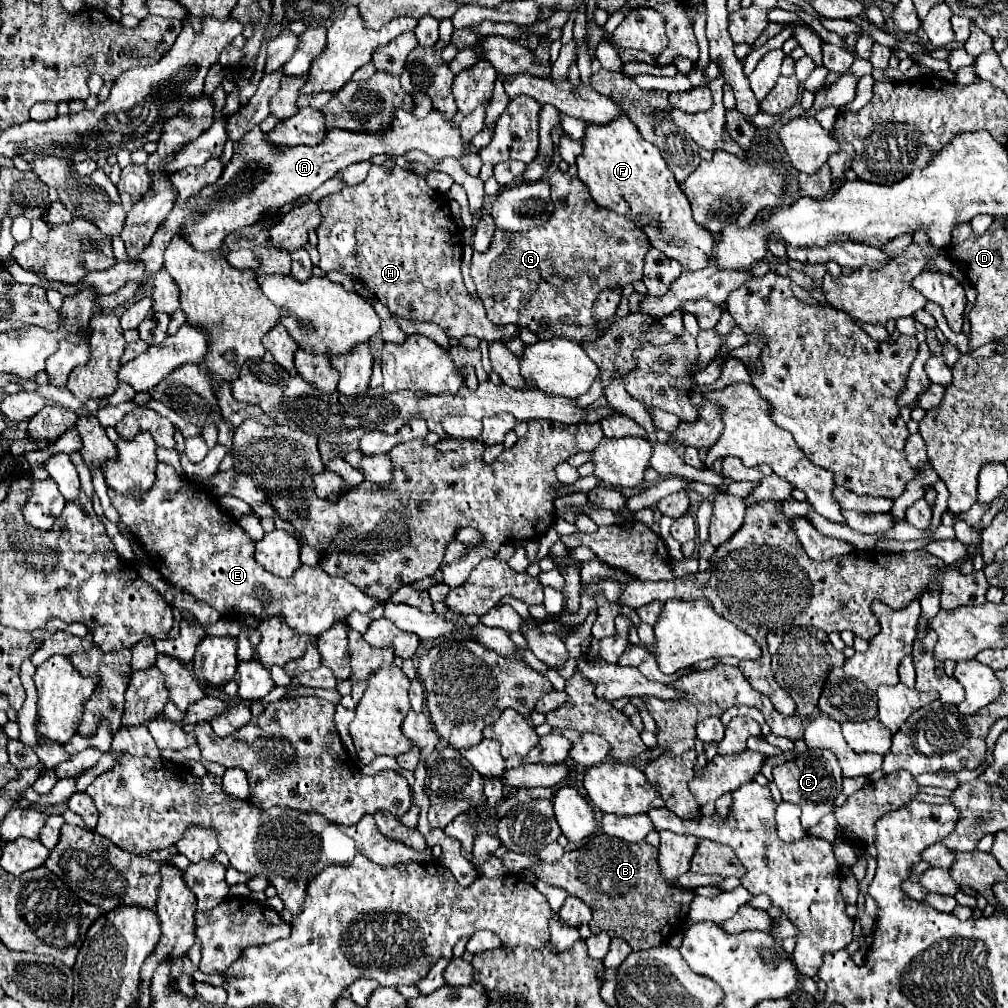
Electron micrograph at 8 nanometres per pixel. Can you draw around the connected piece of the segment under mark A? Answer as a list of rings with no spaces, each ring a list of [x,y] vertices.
[[[396,111],[388,131],[382,129],[380,133],[352,133],[346,129],[330,129],[324,141],[314,147],[298,145],[280,151],[270,149],[264,141],[260,127],[256,127],[238,141],[232,161],[224,167],[224,173],[216,183],[204,187],[198,195],[190,197],[184,205],[176,205],[168,213],[148,247],[144,247],[144,251],[140,253],[140,257],[134,259],[134,263],[144,263],[148,275],[160,271],[164,263],[164,251],[170,239],[178,233],[200,251],[218,249],[224,237],[232,231],[258,223],[264,213],[274,213],[276,209],[298,199],[300,195],[310,195],[326,179],[334,177],[340,169],[372,159],[374,155],[404,155],[410,149],[420,149],[426,151],[434,161],[440,161],[444,157],[458,159],[464,147],[466,145],[460,139],[458,127],[454,127],[452,121],[444,119],[436,111],[430,111],[430,115],[424,119],[416,119],[406,111]]]

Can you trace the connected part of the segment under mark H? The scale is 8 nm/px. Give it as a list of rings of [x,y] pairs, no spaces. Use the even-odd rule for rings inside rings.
[[[372,165],[368,177],[352,187],[342,189],[340,193],[320,199],[322,223],[318,233],[318,251],[320,251],[320,269],[322,271],[340,271],[344,275],[354,275],[370,285],[378,301],[384,303],[392,315],[408,321],[430,321],[436,323],[448,337],[476,335],[488,345],[492,341],[504,341],[518,337],[516,325],[498,327],[488,321],[482,303],[474,303],[468,295],[462,273],[462,229],[450,213],[448,197],[432,189],[424,177],[400,169],[400,167],[380,167]]]

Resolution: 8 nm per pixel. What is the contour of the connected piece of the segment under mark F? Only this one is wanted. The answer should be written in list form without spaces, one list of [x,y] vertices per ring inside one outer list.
[[[622,115],[610,125],[588,125],[584,151],[576,165],[578,179],[588,185],[596,205],[614,211],[632,223],[642,223],[642,219],[648,217],[648,223],[642,225],[642,229],[652,247],[676,259],[686,271],[708,267],[716,247],[714,233],[708,233],[708,229],[692,219],[688,199],[674,181],[674,175],[662,159],[658,147],[642,139],[636,125],[628,117]]]

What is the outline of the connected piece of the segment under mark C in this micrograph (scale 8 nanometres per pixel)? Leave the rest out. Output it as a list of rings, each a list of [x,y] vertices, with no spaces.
[[[806,751],[796,761],[776,765],[774,771],[774,783],[782,793],[782,799],[788,803],[794,803],[802,809],[802,827],[810,829],[814,827],[824,815],[832,811],[834,799],[842,791],[842,775],[840,765],[836,763],[836,757],[830,751]]]

